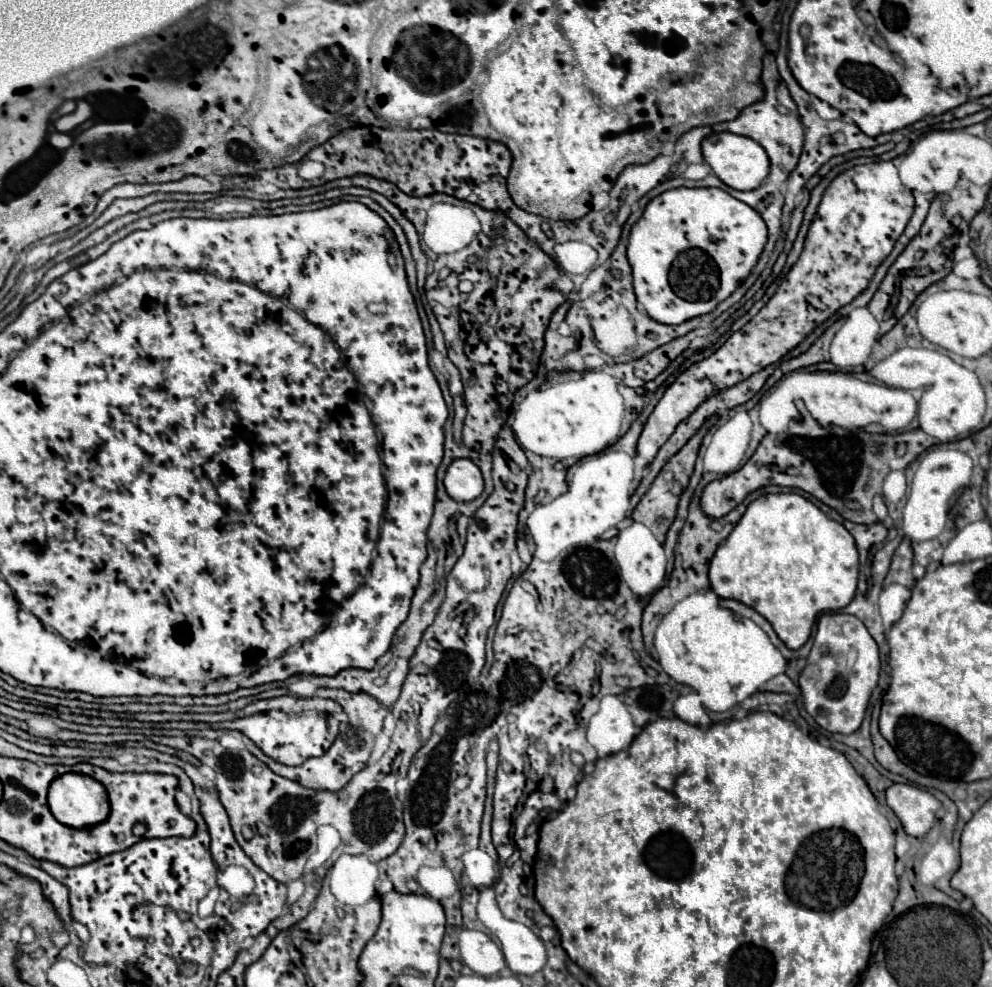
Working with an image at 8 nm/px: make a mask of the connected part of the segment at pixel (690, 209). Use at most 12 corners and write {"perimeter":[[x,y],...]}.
{"perimeter":[[720,188],[656,196],[634,224],[638,302],[712,312],[756,266],[764,220]]}

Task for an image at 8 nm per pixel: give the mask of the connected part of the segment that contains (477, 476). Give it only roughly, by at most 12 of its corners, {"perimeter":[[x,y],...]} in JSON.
{"perimeter":[[454,460],[444,486],[456,502],[470,502],[484,490],[472,460]]}

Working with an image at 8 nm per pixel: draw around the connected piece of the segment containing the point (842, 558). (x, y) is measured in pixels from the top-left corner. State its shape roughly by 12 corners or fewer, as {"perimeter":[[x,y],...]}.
{"perimeter":[[800,494],[754,500],[710,586],[798,650],[850,604],[858,550]]}

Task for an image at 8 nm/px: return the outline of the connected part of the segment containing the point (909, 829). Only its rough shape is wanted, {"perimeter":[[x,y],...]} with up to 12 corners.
{"perimeter":[[892,784],[886,804],[908,836],[936,824],[940,802],[924,788]]}

